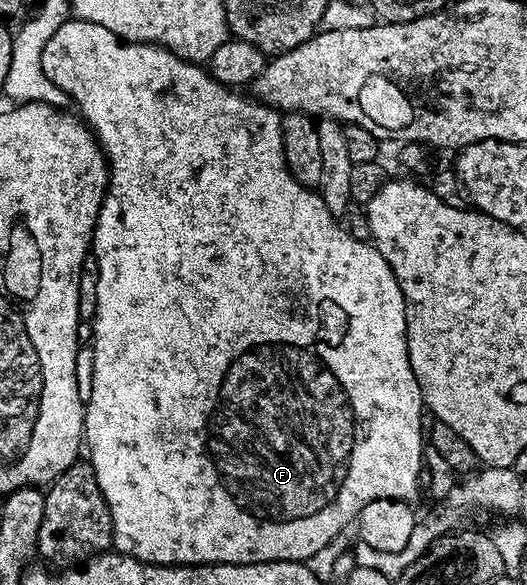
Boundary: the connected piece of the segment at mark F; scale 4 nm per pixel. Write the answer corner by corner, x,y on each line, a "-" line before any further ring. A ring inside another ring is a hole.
69,19
50,35
50,43
42,51
42,70
68,96
73,106
77,105
79,116
83,118
89,129
104,150
108,158
108,192
96,220
96,228
92,230
91,256
96,259
98,267
98,303
96,316
92,318
92,379
86,389
86,404
84,406
84,441
86,453
94,467
94,475
98,479
98,487
110,507
112,520
112,549
125,553
127,557
137,557
145,565
253,565
259,561
299,561
307,562
326,543
337,540
340,532
348,524
355,522
366,503
378,499
411,502
411,497
422,489
422,462
426,448
426,425
420,422
426,417
426,406
420,395
418,379
410,367
408,358
408,332
406,331
406,303
402,295
402,287
398,287
398,279
394,279
394,271
386,259
376,249
376,246
354,239
348,230
338,220
337,214
327,210
326,203
319,192
309,186
298,183
288,170
284,158
282,143
281,114
263,105
261,101
233,91
229,86
213,79
207,68
199,64
184,61
174,56
168,49
159,45
142,45
125,43
114,31
106,31
106,27
98,27
98,23

